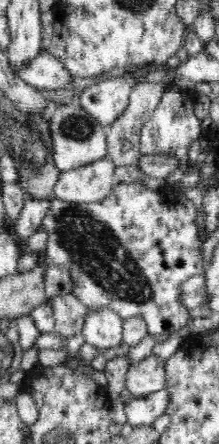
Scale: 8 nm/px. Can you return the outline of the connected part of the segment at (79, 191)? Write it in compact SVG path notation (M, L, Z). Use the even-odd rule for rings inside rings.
M104 156L88 165L62 172L54 195L70 202L92 203L102 201L116 183L115 163Z

